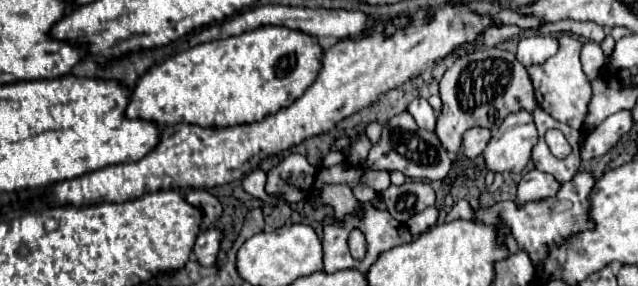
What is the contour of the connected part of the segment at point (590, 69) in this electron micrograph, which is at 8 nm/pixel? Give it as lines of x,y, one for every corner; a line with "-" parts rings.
586,41
584,47
582,47
582,55
580,55
580,61
582,61
582,67
584,67
584,73
590,81
594,81
604,65
604,53
600,49
598,43
594,41

